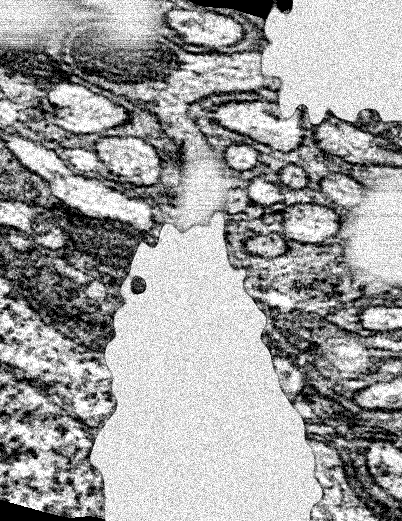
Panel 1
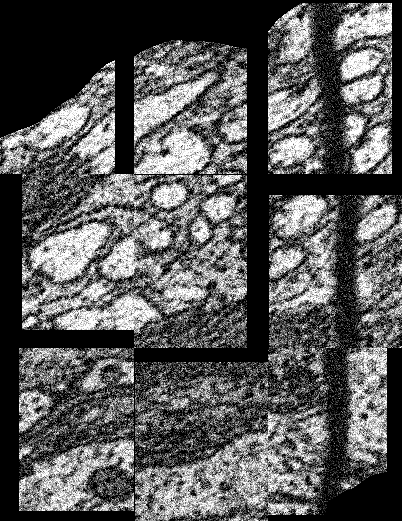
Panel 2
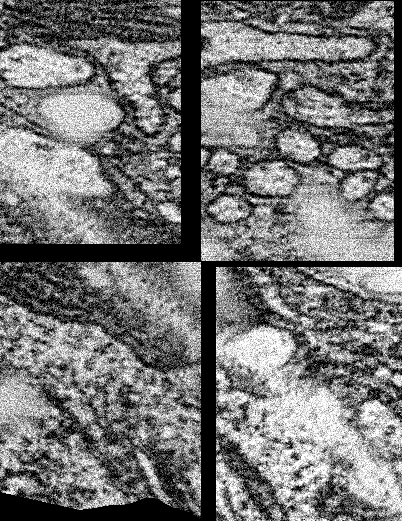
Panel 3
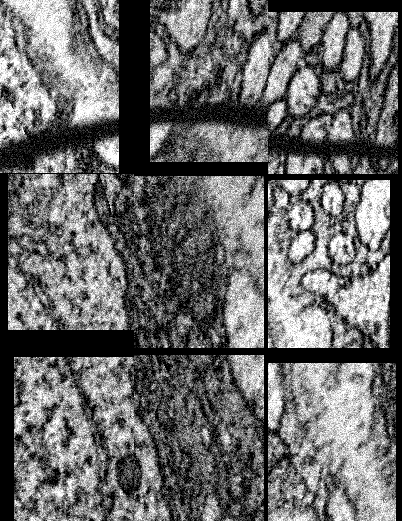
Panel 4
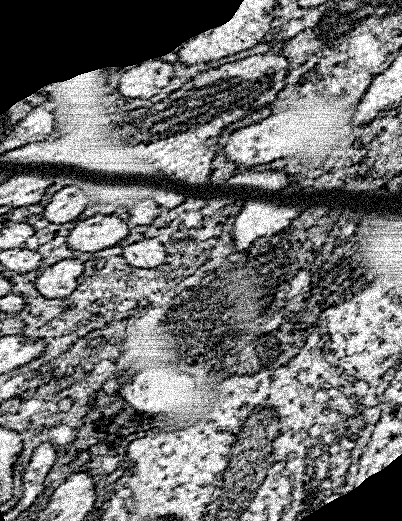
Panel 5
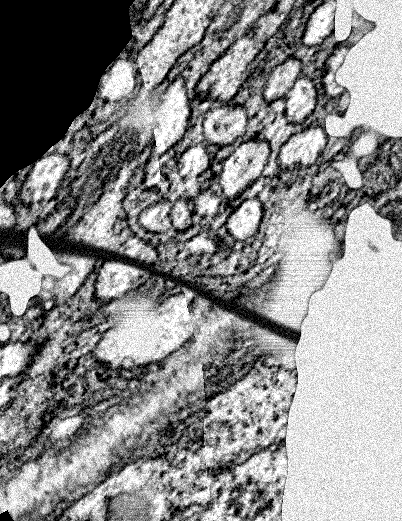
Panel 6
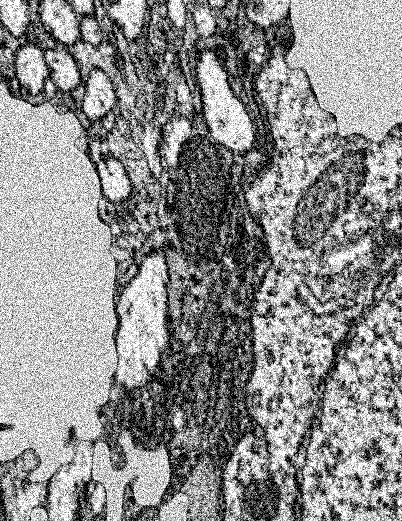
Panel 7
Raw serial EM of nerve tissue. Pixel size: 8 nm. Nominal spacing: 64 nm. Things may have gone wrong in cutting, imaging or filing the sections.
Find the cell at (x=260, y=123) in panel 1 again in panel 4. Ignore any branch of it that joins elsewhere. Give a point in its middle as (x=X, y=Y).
(x=379, y=200)

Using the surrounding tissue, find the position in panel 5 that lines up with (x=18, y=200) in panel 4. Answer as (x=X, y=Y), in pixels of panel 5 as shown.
(x=320, y=436)

